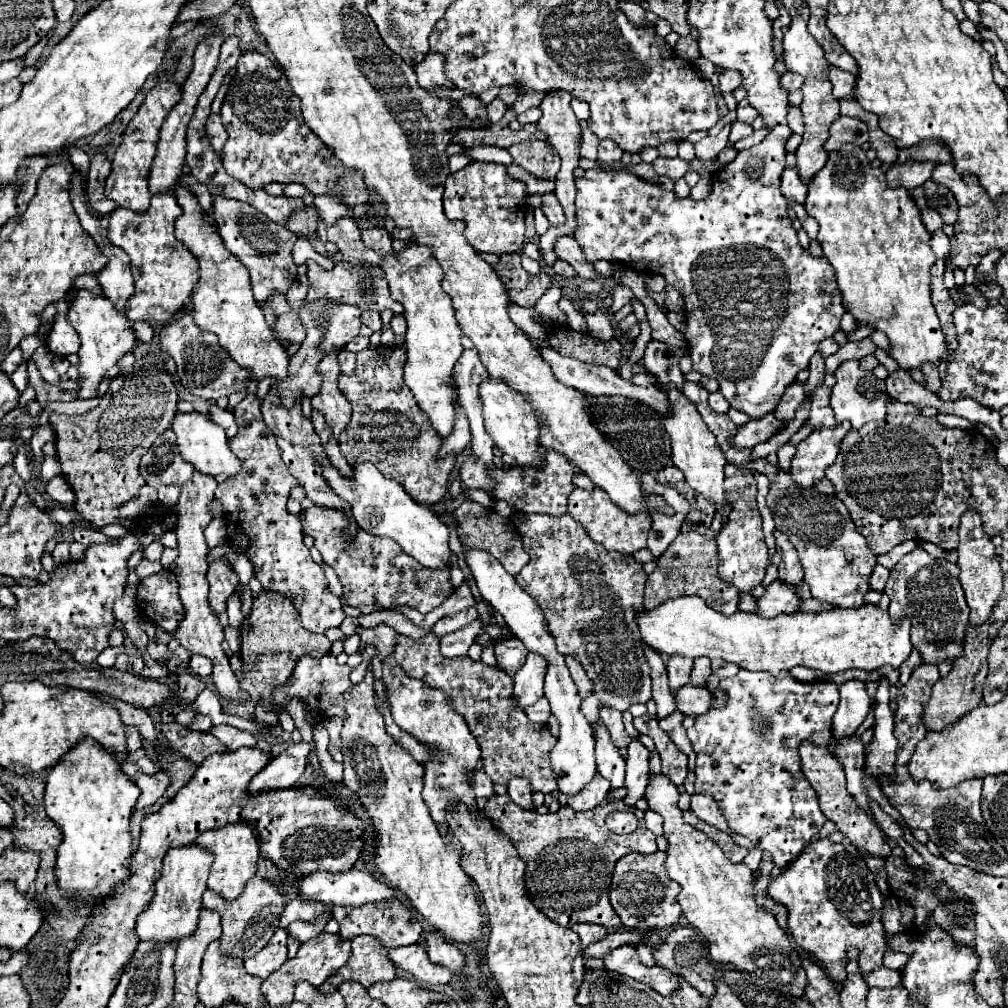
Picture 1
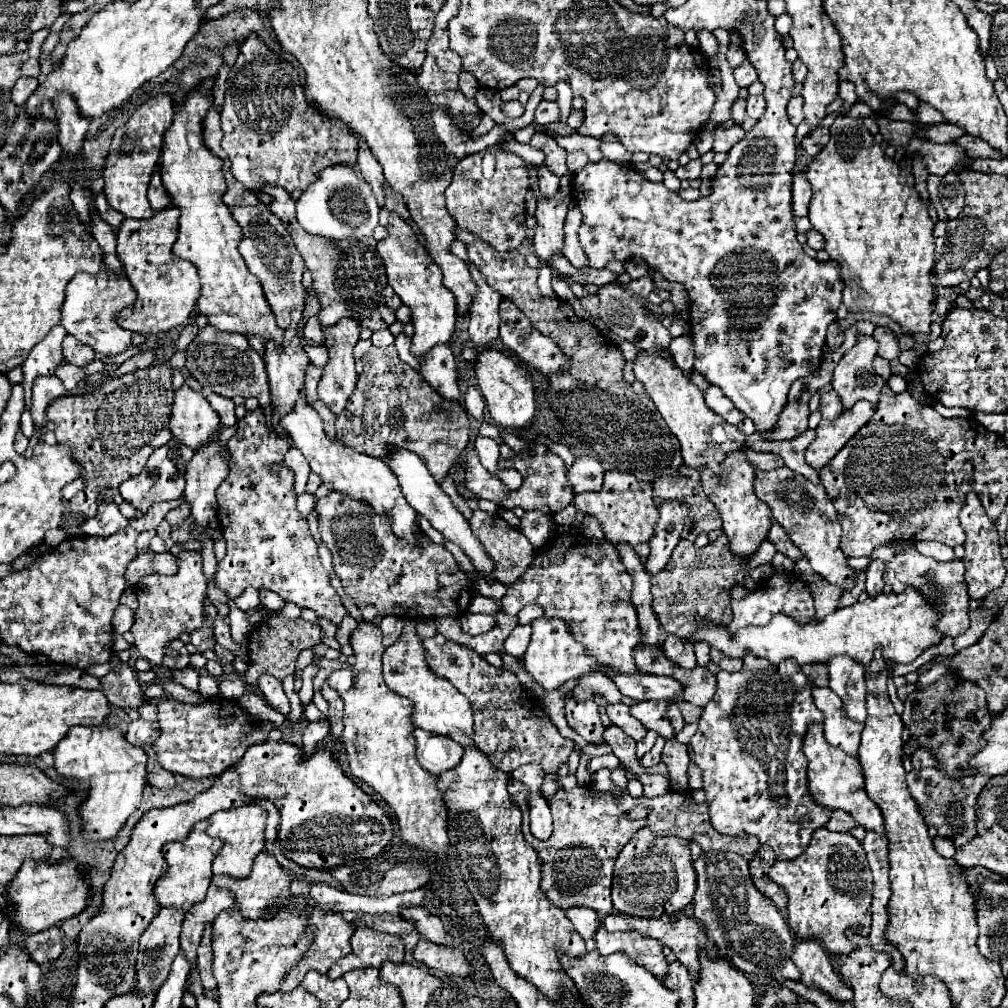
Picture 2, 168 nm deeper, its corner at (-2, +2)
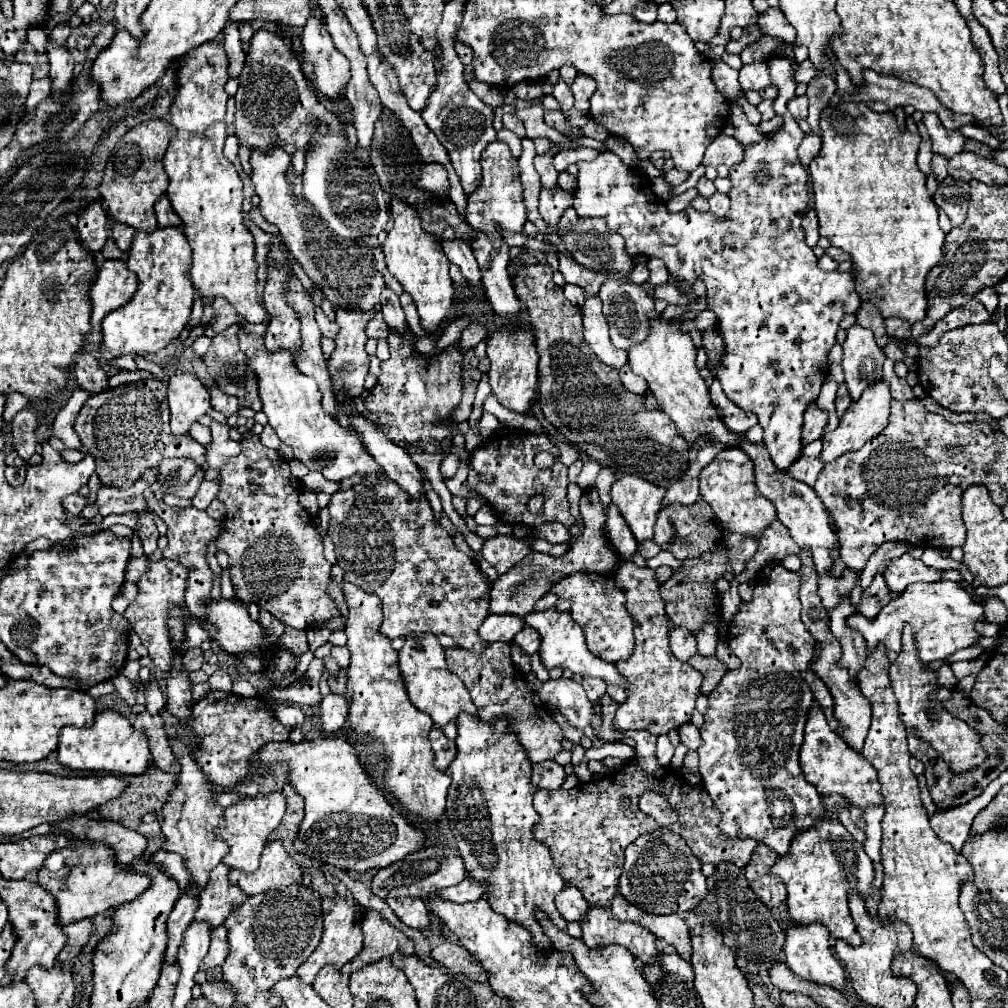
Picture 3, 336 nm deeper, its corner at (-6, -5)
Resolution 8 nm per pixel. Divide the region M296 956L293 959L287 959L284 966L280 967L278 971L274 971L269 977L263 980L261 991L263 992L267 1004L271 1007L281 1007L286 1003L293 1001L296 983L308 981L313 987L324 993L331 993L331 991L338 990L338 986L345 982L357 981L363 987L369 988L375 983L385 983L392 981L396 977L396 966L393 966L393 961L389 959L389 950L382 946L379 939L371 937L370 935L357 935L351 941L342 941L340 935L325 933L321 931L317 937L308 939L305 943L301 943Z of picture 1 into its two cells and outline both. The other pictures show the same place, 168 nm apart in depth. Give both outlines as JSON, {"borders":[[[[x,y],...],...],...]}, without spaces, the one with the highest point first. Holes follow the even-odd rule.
{"borders":[[[[321,931],[317,937],[301,943],[299,948],[293,959],[287,959],[283,967],[263,980],[261,991],[271,1007],[281,1007],[286,1003],[291,1003],[296,983],[308,981],[313,987],[320,987],[330,975],[336,974],[336,971],[339,971],[350,958],[351,941],[342,941],[342,937],[338,934]]],[[[357,935],[351,939],[350,958],[346,961],[336,974],[330,975],[327,981],[324,981],[317,989],[324,993],[331,993],[331,991],[338,990],[338,986],[345,982],[357,981],[363,987],[369,988],[375,983],[385,983],[392,981],[396,977],[396,966],[393,966],[393,961],[389,959],[389,950],[382,946],[379,939],[371,937],[370,935]]]]}

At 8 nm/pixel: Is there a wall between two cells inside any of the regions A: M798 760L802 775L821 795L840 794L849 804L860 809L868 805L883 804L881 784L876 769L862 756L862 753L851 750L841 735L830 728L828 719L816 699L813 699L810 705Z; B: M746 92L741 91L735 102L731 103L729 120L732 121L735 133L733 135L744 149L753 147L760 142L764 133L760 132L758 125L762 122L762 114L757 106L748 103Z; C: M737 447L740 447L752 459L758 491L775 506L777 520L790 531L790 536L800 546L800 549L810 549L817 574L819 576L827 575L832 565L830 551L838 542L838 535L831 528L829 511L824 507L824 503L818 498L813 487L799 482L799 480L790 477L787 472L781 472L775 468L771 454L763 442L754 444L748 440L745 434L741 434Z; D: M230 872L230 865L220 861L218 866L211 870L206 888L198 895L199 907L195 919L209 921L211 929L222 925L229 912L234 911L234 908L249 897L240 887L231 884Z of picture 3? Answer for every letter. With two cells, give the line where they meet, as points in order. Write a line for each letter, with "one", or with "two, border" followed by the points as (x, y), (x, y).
A: one
B: two, border (734, 103), (743, 111), (746, 118), (753, 125), (757, 126)
C: one
D: one

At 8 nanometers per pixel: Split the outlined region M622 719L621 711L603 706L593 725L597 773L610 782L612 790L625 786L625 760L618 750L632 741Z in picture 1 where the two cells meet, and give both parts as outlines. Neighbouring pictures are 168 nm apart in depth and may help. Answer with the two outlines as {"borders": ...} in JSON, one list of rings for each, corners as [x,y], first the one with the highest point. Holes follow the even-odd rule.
{"borders":[[[[603,706],[600,709],[599,719],[604,723],[606,728],[608,728],[610,738],[612,738],[617,748],[625,748],[629,745],[632,739],[630,739],[630,735],[626,733],[626,729],[624,729],[621,711]]],[[[600,719],[593,725],[593,733],[597,773],[610,782],[612,790],[625,786],[625,760]]]]}

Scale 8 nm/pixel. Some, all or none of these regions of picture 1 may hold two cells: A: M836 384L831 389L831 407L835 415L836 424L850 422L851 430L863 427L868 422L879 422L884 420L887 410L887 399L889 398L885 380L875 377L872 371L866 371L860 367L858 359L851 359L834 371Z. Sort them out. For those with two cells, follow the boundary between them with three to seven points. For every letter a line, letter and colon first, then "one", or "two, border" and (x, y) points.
A: one

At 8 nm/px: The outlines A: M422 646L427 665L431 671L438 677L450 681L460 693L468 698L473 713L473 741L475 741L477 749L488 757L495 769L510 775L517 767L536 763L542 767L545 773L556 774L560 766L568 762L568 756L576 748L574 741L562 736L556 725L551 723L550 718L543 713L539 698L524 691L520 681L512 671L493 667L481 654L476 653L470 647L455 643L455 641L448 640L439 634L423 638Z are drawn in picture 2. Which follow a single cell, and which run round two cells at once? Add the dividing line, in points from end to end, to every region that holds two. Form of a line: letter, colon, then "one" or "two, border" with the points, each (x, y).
A: one

